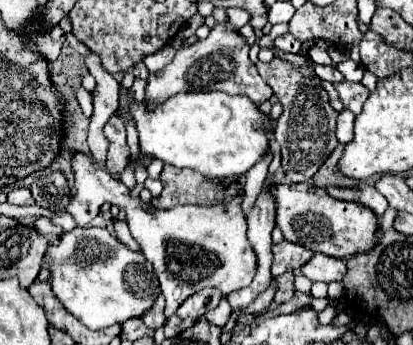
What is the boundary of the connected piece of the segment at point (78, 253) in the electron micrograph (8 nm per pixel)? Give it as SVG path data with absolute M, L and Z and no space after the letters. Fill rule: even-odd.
M76 227L70 233L62 233L60 243L48 247L46 259L52 271L50 283L52 283L54 295L68 309L68 313L72 313L76 319L80 319L90 329L106 329L114 323L124 323L128 319L142 317L144 313L152 309L156 297L160 295L160 283L154 277L154 271L150 263L144 259L144 255L138 251L130 251L124 243L120 243L106 229Z

